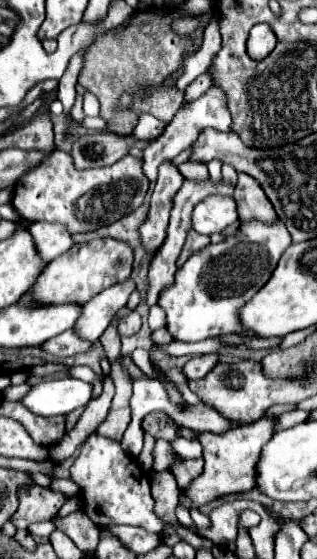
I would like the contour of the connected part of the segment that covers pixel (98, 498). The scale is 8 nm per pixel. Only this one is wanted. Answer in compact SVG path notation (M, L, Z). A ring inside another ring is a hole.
M100 434L88 436L80 456L70 468L70 478L80 486L80 494L88 496L88 516L94 524L116 522L140 526L148 532L162 532L164 524L154 514L154 500L150 496L150 478L140 464L128 456L118 442Z

